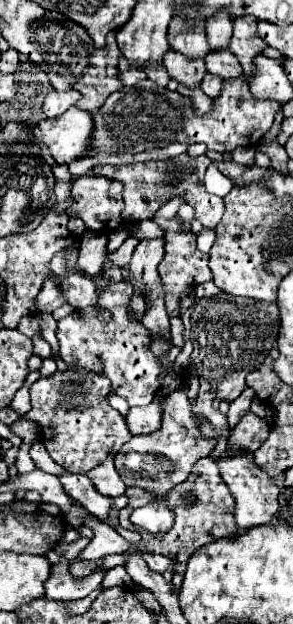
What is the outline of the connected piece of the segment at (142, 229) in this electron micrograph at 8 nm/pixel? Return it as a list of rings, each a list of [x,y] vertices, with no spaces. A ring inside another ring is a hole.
[[[142,221],[132,229],[132,235],[138,239],[146,239],[146,237],[162,237],[162,227],[156,227],[154,221]]]

